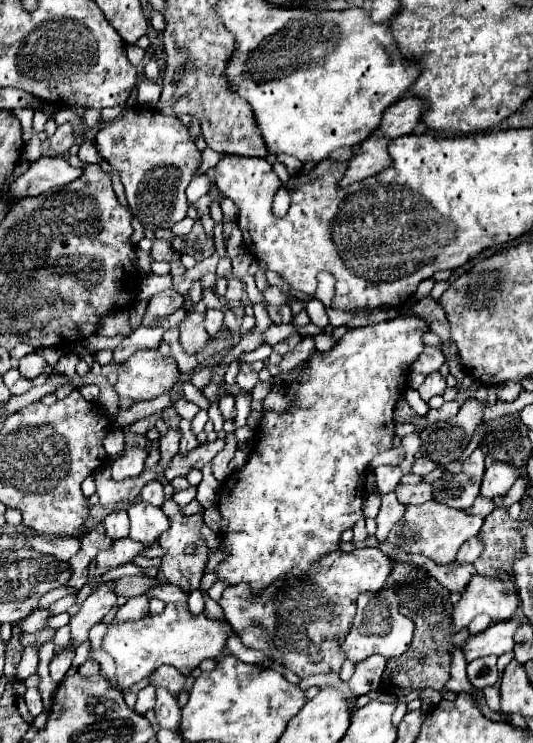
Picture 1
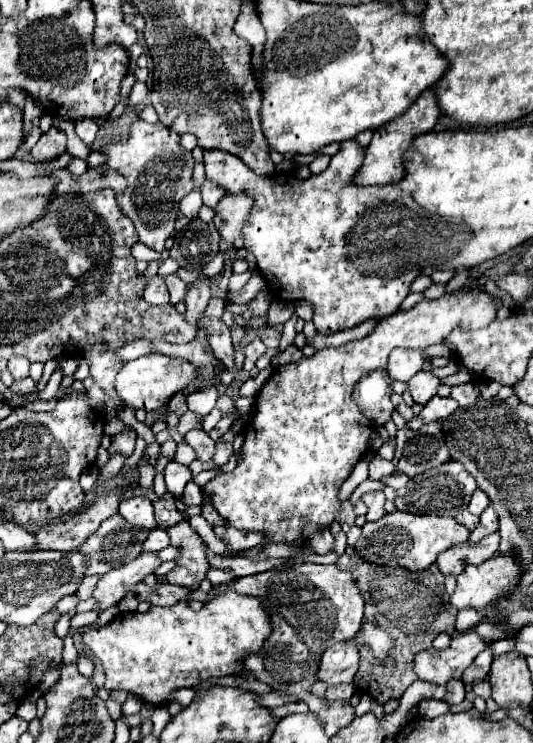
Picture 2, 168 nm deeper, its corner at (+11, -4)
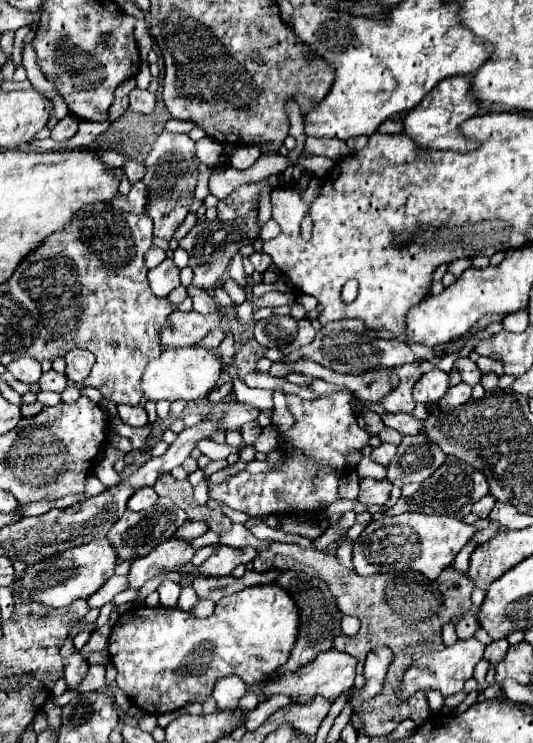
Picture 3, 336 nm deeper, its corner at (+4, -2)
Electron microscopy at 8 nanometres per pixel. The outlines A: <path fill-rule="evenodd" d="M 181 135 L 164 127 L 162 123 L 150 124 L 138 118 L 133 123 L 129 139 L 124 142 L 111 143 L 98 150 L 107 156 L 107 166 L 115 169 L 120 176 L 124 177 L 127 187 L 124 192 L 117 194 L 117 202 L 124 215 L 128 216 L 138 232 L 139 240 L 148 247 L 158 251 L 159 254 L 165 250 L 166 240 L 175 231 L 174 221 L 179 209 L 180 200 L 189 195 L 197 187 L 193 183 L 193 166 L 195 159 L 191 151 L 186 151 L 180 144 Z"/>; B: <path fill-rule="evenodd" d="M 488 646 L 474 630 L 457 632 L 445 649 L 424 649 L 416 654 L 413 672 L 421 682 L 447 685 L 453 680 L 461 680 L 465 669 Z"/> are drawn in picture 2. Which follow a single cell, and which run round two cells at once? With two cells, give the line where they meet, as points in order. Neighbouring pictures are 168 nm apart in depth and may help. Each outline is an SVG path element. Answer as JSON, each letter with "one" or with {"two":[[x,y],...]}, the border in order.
{"A":"one","B":"one"}

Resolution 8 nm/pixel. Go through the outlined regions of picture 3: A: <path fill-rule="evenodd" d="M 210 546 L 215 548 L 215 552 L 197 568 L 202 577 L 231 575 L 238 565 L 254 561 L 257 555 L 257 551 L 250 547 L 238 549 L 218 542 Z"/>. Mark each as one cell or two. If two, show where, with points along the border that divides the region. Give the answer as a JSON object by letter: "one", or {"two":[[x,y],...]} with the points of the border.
{"A":"one"}

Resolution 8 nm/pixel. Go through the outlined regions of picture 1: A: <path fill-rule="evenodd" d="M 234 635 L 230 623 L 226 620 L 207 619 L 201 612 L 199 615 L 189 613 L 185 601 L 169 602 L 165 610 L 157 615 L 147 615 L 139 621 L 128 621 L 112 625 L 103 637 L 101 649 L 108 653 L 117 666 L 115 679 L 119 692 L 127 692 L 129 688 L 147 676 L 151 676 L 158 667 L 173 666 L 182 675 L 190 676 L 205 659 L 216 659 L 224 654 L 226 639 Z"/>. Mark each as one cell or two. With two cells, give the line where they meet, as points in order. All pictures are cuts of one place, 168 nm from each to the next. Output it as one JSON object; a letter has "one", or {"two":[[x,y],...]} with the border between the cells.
{"A":"one"}

